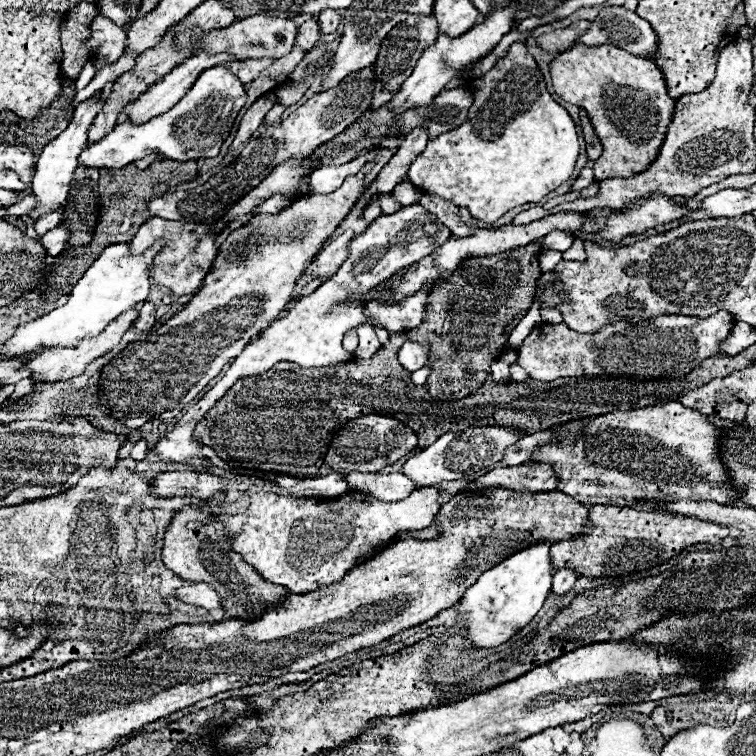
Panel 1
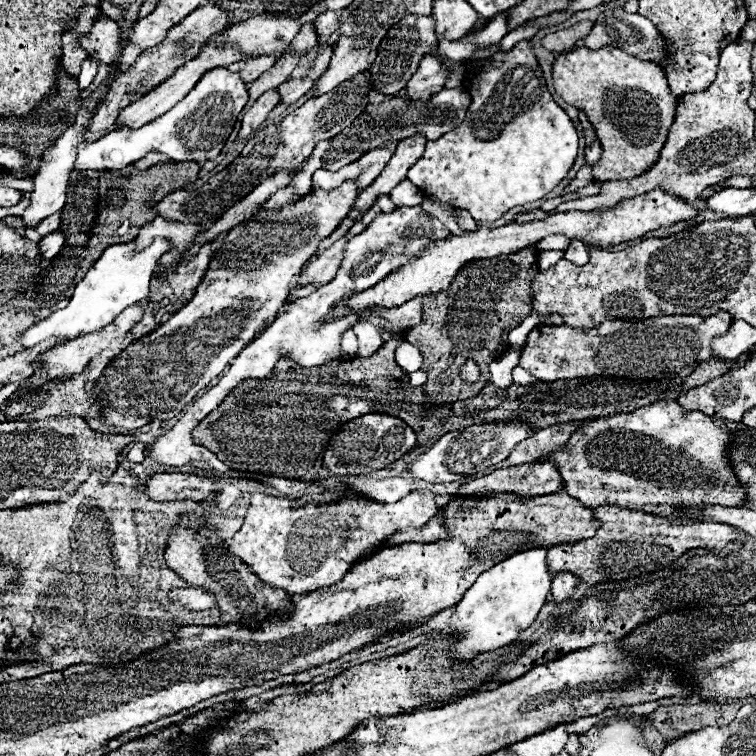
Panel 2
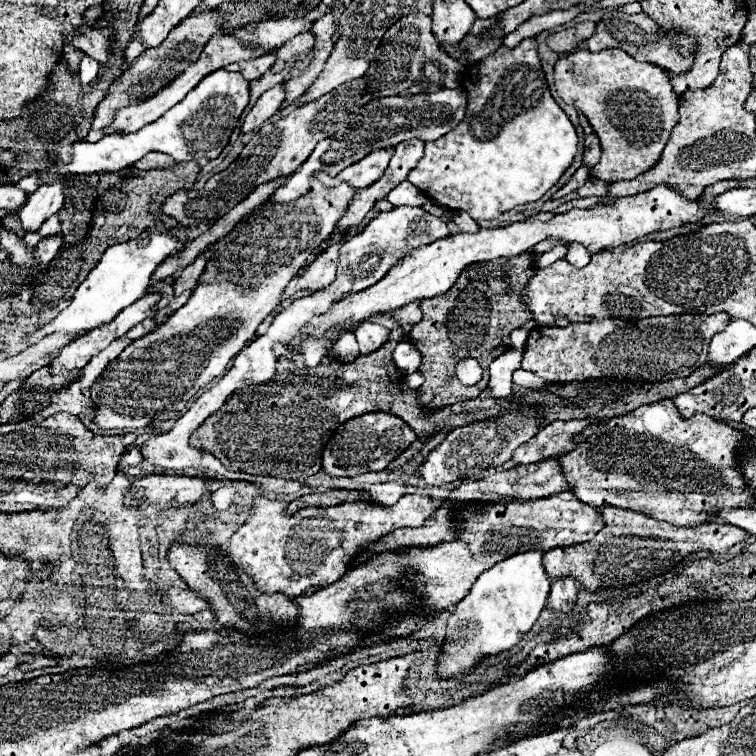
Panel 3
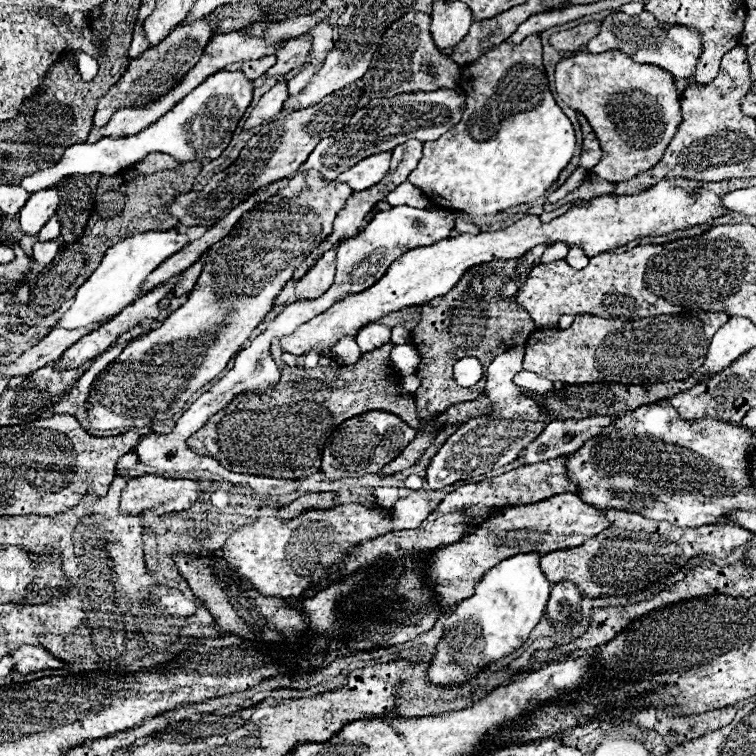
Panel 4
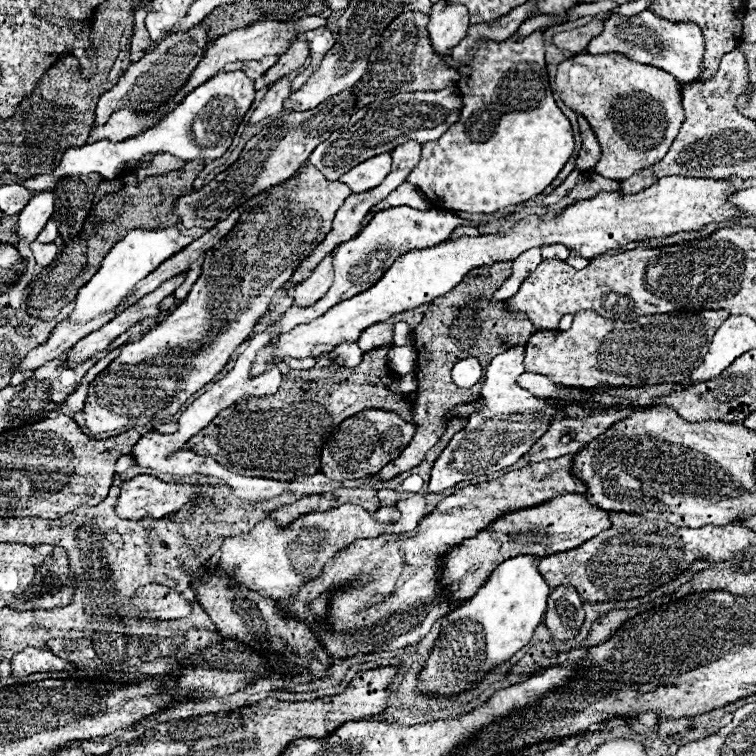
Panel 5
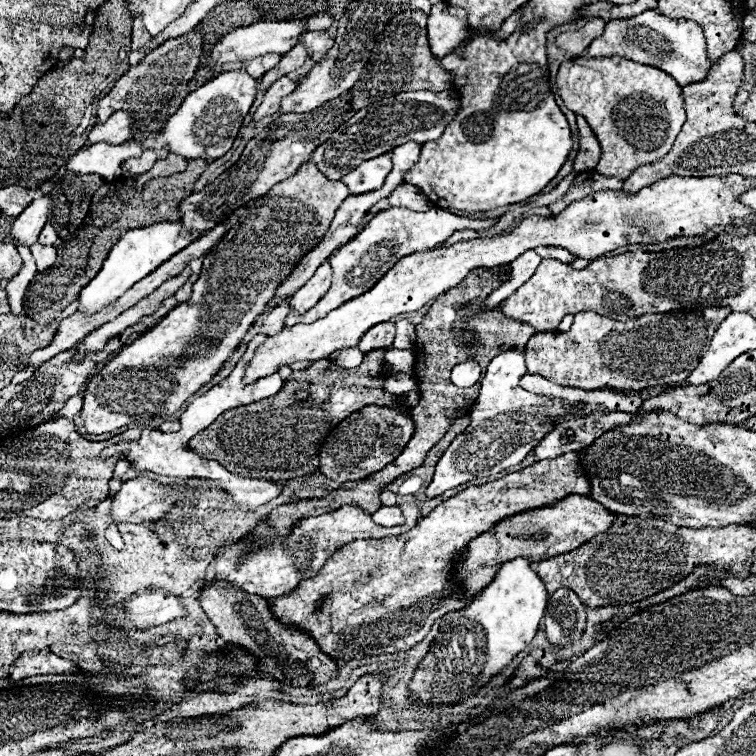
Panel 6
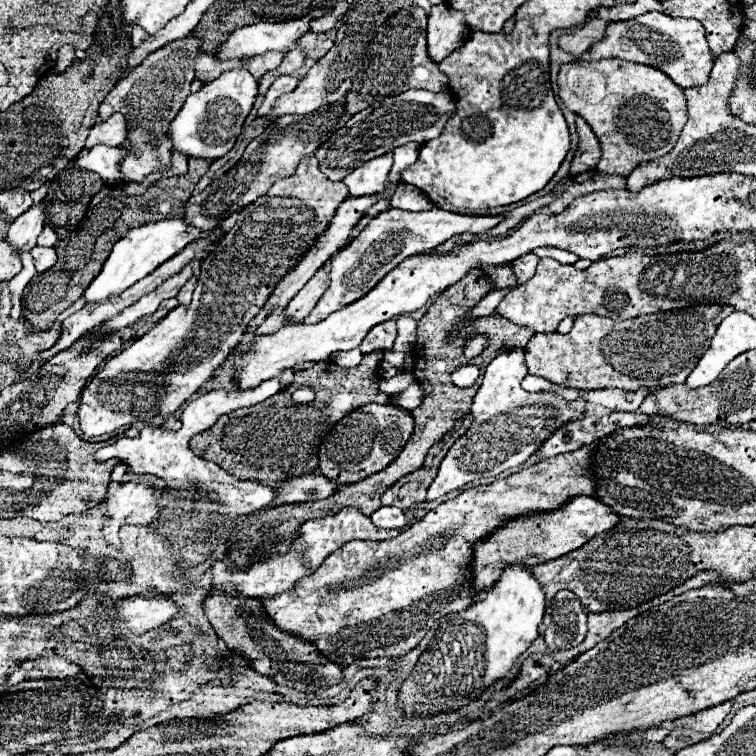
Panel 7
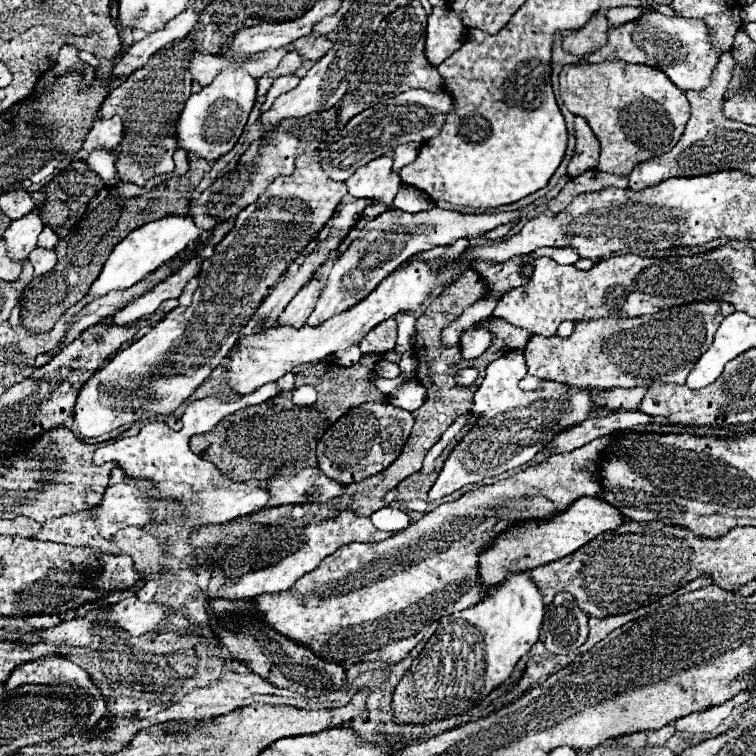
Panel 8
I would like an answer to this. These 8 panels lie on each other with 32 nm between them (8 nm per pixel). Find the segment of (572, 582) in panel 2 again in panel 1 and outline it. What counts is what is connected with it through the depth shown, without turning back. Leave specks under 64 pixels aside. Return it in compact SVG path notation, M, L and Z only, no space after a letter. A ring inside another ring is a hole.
M566 568L556 570L554 580L552 580L552 592L554 592L556 596L564 596L564 594L568 594L568 592L572 590L576 578L578 578L578 574L576 574L574 570L566 570Z

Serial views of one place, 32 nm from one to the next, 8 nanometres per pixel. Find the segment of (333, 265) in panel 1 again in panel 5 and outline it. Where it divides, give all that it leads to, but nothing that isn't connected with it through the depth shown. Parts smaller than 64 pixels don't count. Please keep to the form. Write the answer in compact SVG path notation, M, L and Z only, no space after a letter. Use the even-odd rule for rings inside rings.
M332 254L326 256L318 266L316 270L310 274L310 278L306 282L302 282L300 286L296 286L294 290L294 304L306 308L306 304L314 304L314 300L322 298L330 284L332 284Z

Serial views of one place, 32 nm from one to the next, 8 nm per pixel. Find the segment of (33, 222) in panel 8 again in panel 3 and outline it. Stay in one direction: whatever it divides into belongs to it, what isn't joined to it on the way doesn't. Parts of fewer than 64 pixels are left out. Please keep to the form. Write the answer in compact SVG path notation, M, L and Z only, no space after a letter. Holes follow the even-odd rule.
M64 176L54 180L52 184L40 186L36 192L28 196L26 206L20 210L20 220L24 232L38 232L38 228L62 208L64 196Z

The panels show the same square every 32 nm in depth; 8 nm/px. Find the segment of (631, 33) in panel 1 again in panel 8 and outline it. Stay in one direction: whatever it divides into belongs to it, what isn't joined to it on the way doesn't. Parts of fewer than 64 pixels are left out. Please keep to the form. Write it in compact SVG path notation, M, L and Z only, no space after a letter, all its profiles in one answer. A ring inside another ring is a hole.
M652 12L634 22L618 28L610 28L608 44L598 48L594 54L584 56L590 64L600 64L602 60L624 60L632 64L654 66L664 72L680 90L698 90L710 84L710 76L718 64L722 52L712 46L712 34L706 22L698 18L668 18L660 12Z

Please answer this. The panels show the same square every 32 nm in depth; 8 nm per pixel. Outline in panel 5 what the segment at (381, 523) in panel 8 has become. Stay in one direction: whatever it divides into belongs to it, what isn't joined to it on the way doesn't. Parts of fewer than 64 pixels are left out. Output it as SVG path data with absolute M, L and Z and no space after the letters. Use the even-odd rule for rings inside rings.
M382 506L374 514L374 518L382 520L382 524L392 524L392 522L398 522L398 510L390 510L390 506Z

